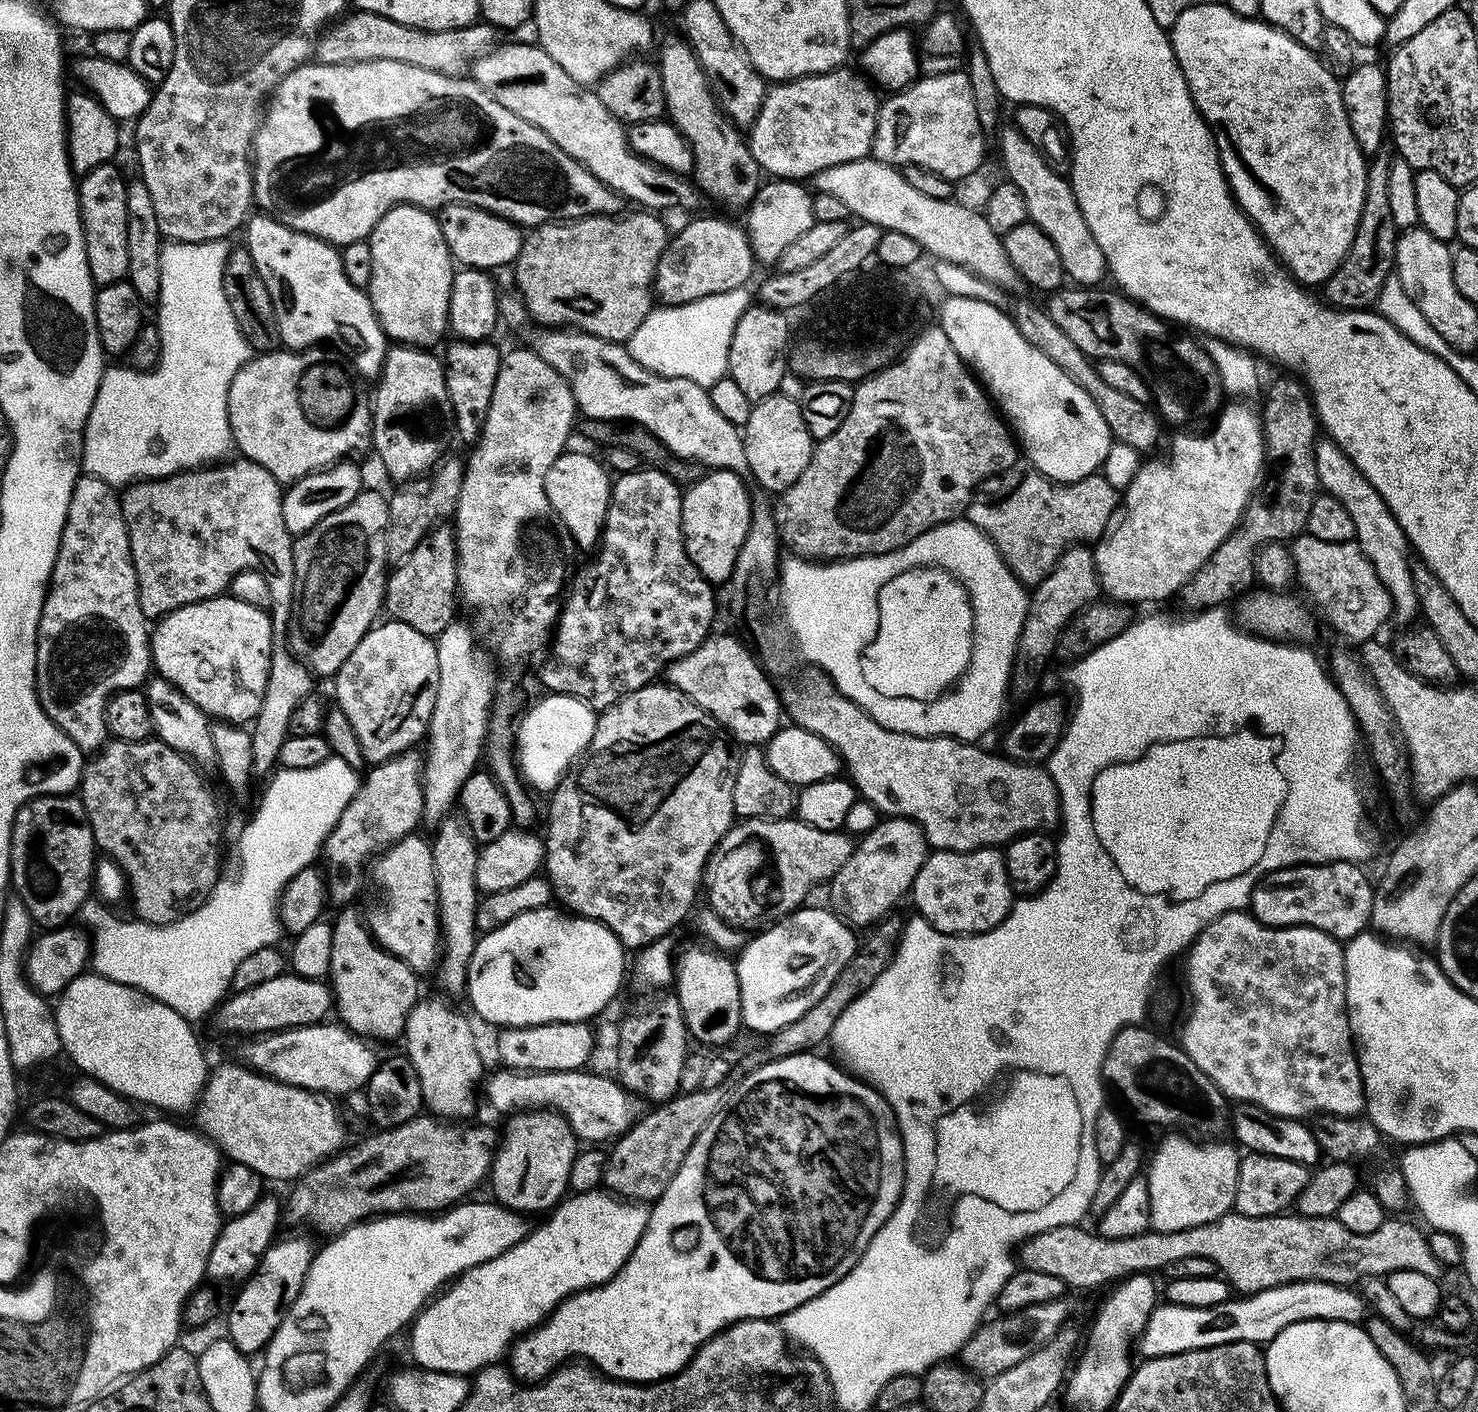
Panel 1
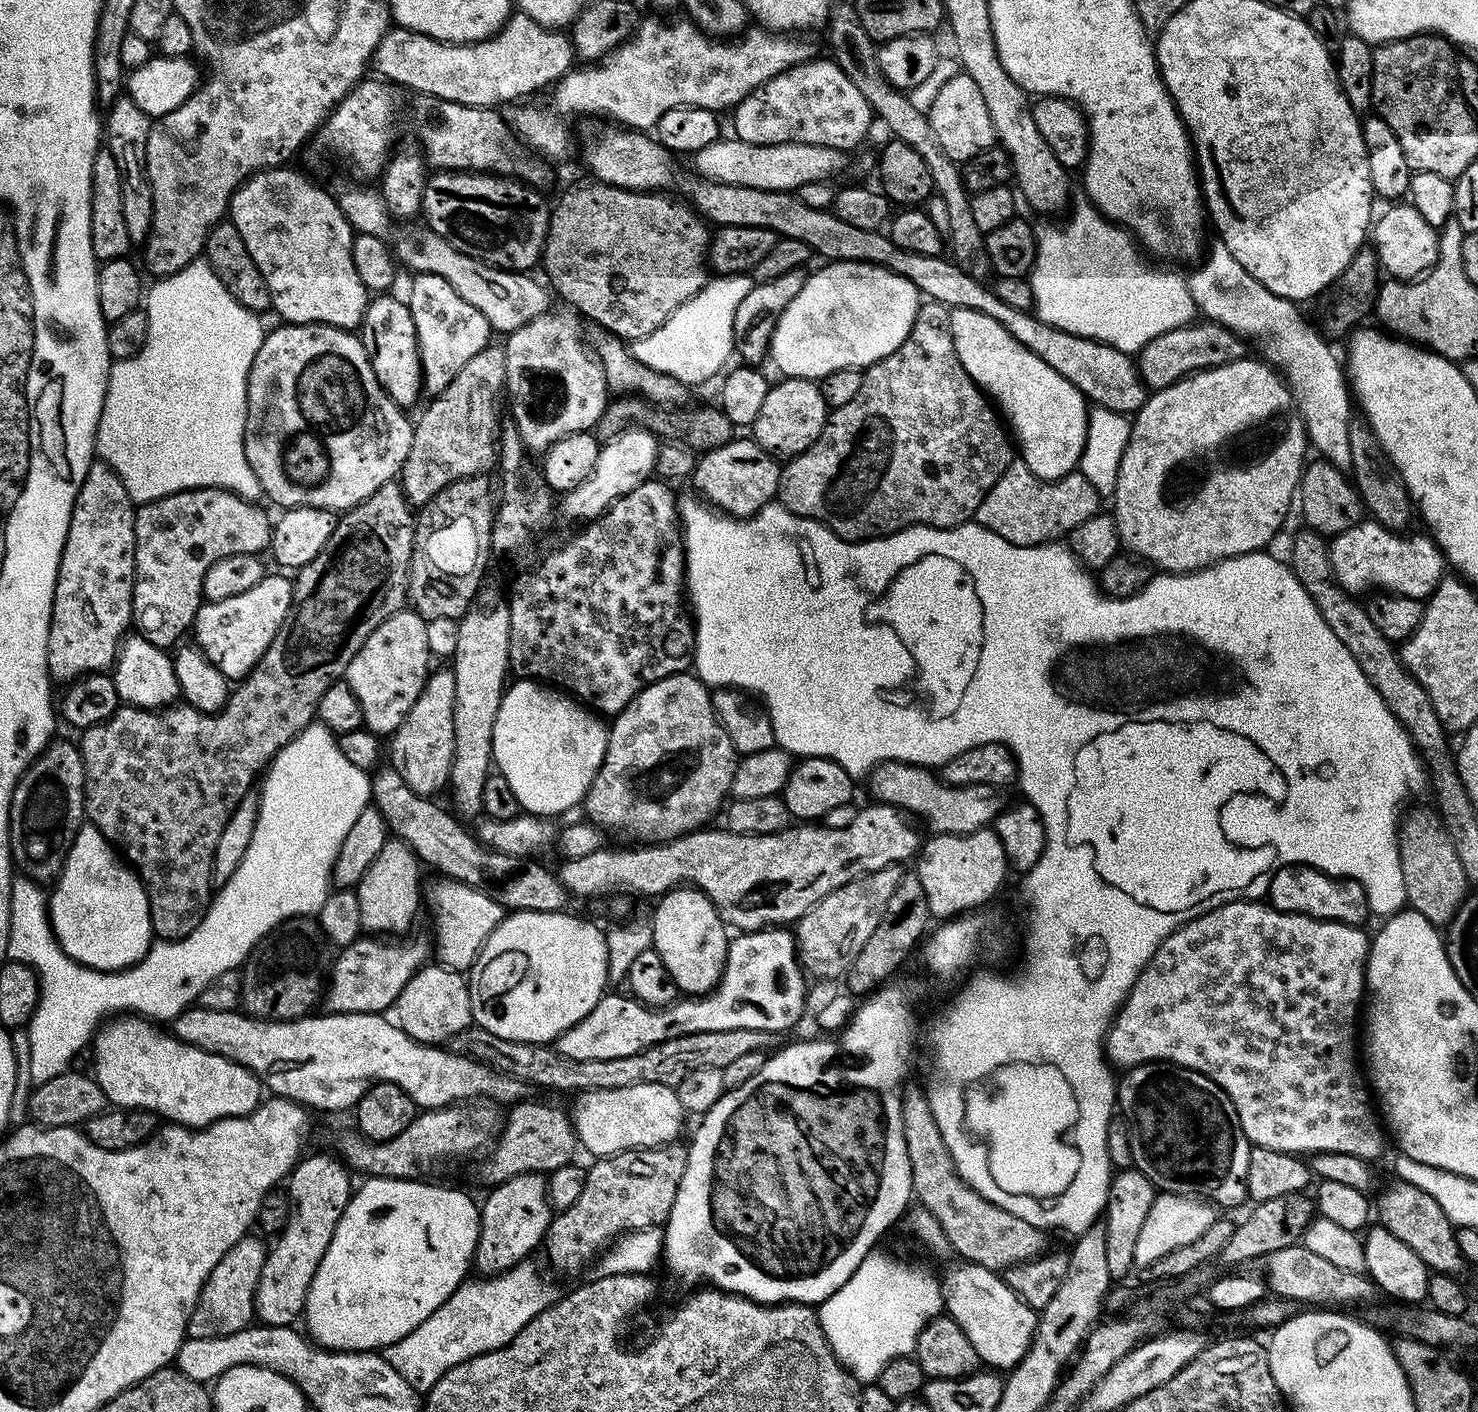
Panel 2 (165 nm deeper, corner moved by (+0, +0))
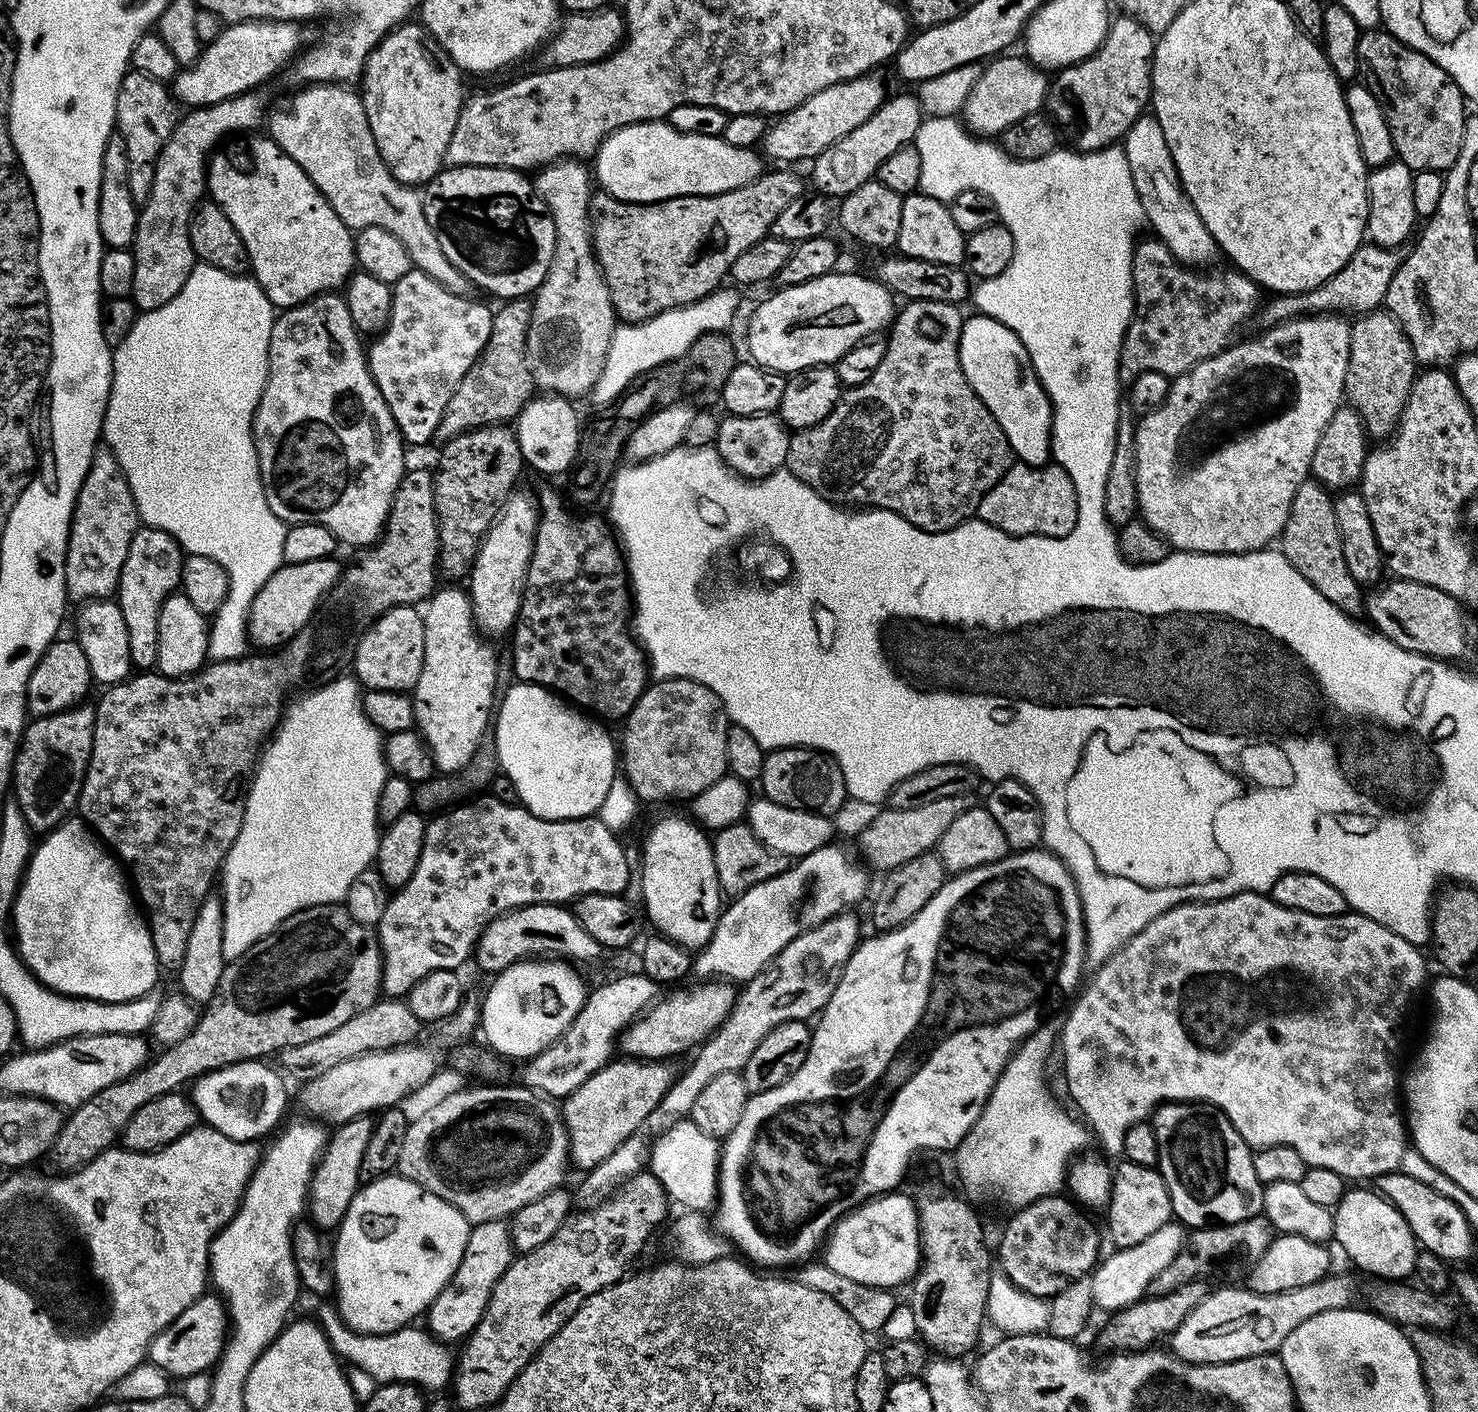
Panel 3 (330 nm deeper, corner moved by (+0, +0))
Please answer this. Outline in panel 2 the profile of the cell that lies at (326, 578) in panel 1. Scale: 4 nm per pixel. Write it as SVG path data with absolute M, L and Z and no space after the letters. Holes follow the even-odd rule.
M388 480L382 486L378 486L378 490L374 490L374 494L370 494L370 498L366 498L358 506L349 508L347 512L343 513L336 521L334 534L330 534L330 542L326 542L326 546L322 546L318 558L314 558L314 562L302 566L295 573L292 585L292 605L274 638L274 642L270 642L266 654L262 654L262 658L249 670L247 676L229 691L228 700L219 712L199 712L196 708L183 702L159 710L121 706L101 724L85 728L79 733L78 747L84 767L84 814L87 823L92 824L107 838L113 848L131 865L140 881L144 883L144 891L148 894L152 930L161 941L186 938L202 922L214 895L212 883L214 846L218 846L218 837L222 835L222 830L226 830L226 822L230 822L230 814L234 814L238 802L253 791L252 779L255 778L256 772L263 773L266 765L275 757L276 753L294 740L302 729L316 720L316 707L322 694L326 694L326 690L330 690L332 683L347 673L354 654L358 654L358 650L362 650L366 638L370 638L370 634L374 634L374 630L378 630L378 626L382 626L382 622L386 622L386 618L390 618L395 612L401 611L405 607L408 599L408 571L410 570L415 533L416 516L413 505L409 504L404 497L399 483L396 480Z

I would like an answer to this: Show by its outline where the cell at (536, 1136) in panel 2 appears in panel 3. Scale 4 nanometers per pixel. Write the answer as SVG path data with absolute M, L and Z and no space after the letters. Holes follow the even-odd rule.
M613 1058L599 1068L578 1090L563 1097L562 1115L568 1127L570 1160L581 1170L601 1164L626 1138L640 1131L642 1122L650 1118L650 1110L662 1102L668 1087L672 1085L674 1071L663 1060L638 1060L635 1058Z

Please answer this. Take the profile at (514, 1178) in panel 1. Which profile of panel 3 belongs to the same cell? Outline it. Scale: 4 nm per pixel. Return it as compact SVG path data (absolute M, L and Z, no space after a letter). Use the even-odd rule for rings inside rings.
M502 1220L473 1224L469 1227L466 1238L466 1250L462 1254L462 1262L458 1262L458 1270L454 1270L452 1281L434 1298L434 1302L426 1313L427 1331L441 1342L463 1341L476 1329L482 1314L486 1314L486 1306L490 1302L490 1294L494 1294L494 1286L498 1286L498 1278L506 1274L506 1270L514 1259L512 1235L508 1224Z

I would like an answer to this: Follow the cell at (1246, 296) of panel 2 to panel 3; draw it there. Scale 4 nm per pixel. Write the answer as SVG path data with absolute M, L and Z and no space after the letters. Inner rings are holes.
M1140 116L1134 126L1128 128L1122 147L1126 154L1126 162L1130 162L1130 174L1134 178L1134 190L1138 190L1138 198L1142 202L1144 219L1147 227L1153 228L1155 239L1161 240L1184 264L1189 266L1208 266L1218 256L1216 240L1206 230L1206 222L1198 218L1198 210L1184 193L1180 185L1180 175L1174 166L1174 158L1170 158L1170 146L1166 146L1166 134L1162 134L1162 126L1158 126L1155 116Z

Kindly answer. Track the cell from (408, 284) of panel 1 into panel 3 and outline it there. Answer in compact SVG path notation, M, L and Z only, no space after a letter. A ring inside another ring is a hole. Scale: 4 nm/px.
M405 22L401 24L393 32L389 32L386 38L382 38L382 42L378 42L376 49L368 55L368 60L364 64L364 74L362 77L362 85L364 84L362 99L364 109L366 110L366 118L370 122L370 134L374 134L374 142L378 146L378 154L382 154L382 162L386 162L390 174L394 174L394 178L398 182L413 186L423 186L430 183L445 167L446 150L450 146L450 137L454 134L454 126L458 126L458 114L466 99L464 84L460 79L462 79L460 67L452 61L450 54L446 54L446 50L442 50L439 42L433 40L430 33L424 29L424 25L419 22Z

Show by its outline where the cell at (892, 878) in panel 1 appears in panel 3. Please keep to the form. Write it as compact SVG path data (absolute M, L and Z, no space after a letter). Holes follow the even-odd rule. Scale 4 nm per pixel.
M845 910L839 916L831 916L829 920L798 934L798 938L790 941L767 968L739 989L732 1013L723 1017L720 1027L695 1049L696 1057L689 1062L688 1069L673 1079L662 1102L658 1102L658 1106L650 1110L650 1118L642 1122L640 1131L635 1136L626 1138L626 1142L622 1142L622 1146L618 1146L610 1158L587 1169L585 1176L588 1177L574 1188L577 1205L599 1204L613 1189L623 1185L628 1177L641 1171L647 1165L653 1137L663 1132L668 1125L685 1119L691 1113L702 1086L707 1086L713 1078L718 1078L718 1074L743 1073L746 1062L750 1062L750 1054L754 1054L758 1042L762 1042L762 1038L766 1038L774 1026L791 1020L808 1022L823 1012L842 978L844 964L852 957L856 945L862 939L860 920L854 913L855 911Z

